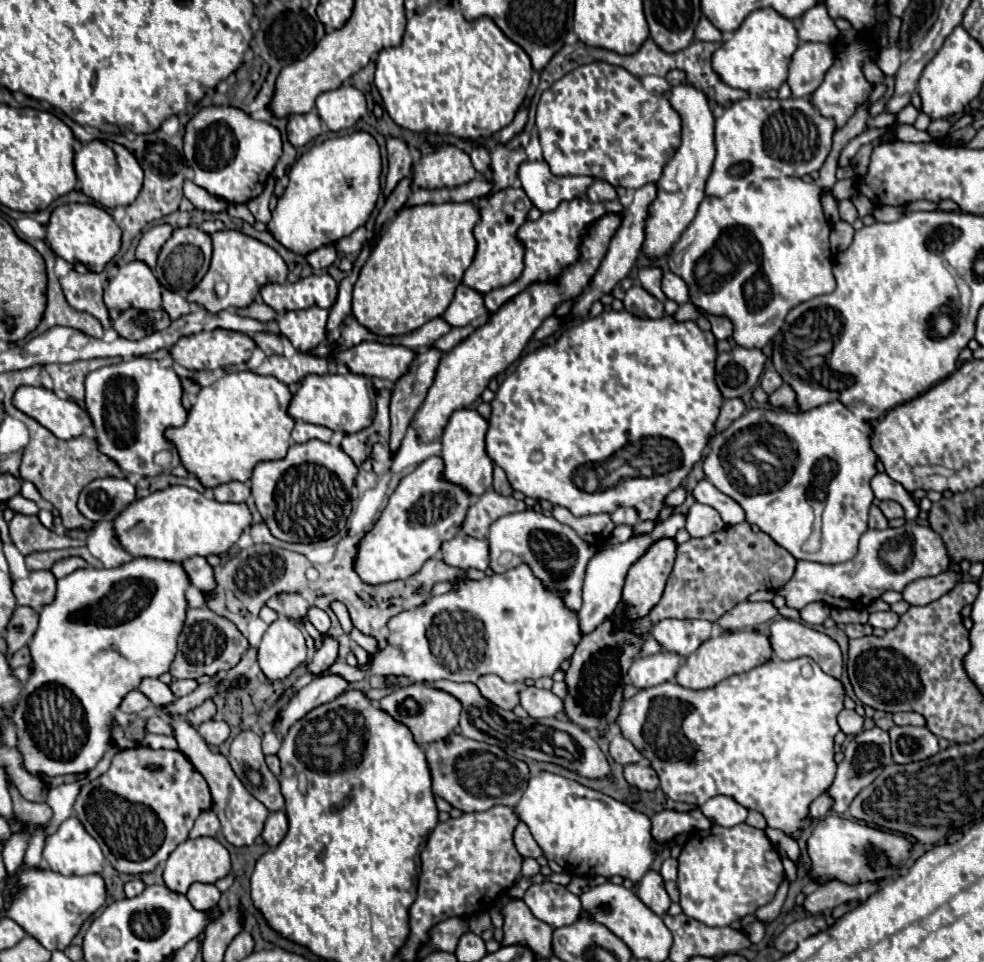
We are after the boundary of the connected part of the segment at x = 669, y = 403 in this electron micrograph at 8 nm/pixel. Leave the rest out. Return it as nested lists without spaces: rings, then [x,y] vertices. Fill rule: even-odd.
[[[610,310],[582,320],[570,326],[554,344],[524,356],[516,370],[500,384],[492,400],[486,452],[506,472],[512,488],[528,498],[564,506],[574,516],[634,506],[648,510],[648,518],[656,520],[666,494],[678,488],[692,466],[702,460],[708,438],[716,428],[724,402],[716,386],[716,358],[714,334],[700,330],[696,322],[678,322],[674,316],[658,320],[638,318],[626,310]],[[534,454],[542,458],[534,460]],[[616,456],[620,462],[610,462]],[[588,464],[602,464],[602,468],[586,468]],[[622,466],[634,468],[636,472],[628,474],[636,476],[618,476]]]

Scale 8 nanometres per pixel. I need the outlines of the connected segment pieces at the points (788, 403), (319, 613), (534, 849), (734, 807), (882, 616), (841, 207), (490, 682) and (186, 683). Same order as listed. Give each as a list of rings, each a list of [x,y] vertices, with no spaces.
[[[782,384],[780,390],[772,392],[772,394],[770,394],[770,404],[772,404],[774,408],[792,408],[792,406],[796,404],[796,394],[794,394],[792,386]]]
[[[312,606],[312,608],[308,610],[308,620],[314,624],[314,628],[316,628],[320,634],[328,634],[330,618],[328,618],[328,614],[326,614],[324,610],[320,610],[320,608]]]
[[[524,822],[518,824],[518,828],[514,830],[514,844],[516,844],[516,850],[524,856],[524,858],[534,858],[538,860],[540,856],[544,856],[542,848],[536,844],[536,840],[532,838],[528,826]]]
[[[714,796],[704,806],[700,806],[700,810],[710,822],[726,828],[742,824],[748,816],[748,810],[730,796]]]
[[[874,612],[870,614],[868,624],[872,628],[882,628],[882,630],[892,630],[898,624],[898,614],[894,612]]]
[[[850,200],[838,202],[838,212],[840,212],[840,218],[846,220],[848,224],[854,224],[854,220],[858,218],[858,212],[856,212],[856,208],[854,208],[854,204]]]
[[[494,674],[480,678],[476,686],[486,700],[490,700],[494,706],[502,710],[514,710],[520,704],[520,690],[526,688],[526,684],[520,684],[520,682],[508,684],[500,676],[494,676]]]
[[[174,680],[174,682],[170,684],[170,690],[172,690],[172,694],[174,694],[176,698],[182,698],[182,696],[194,692],[196,686],[198,686],[196,680]]]

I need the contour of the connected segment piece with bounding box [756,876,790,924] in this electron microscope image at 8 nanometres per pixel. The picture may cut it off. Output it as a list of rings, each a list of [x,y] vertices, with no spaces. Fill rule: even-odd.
[[[784,876],[784,882],[780,884],[774,900],[772,900],[770,904],[766,904],[766,906],[762,906],[762,908],[756,910],[756,920],[764,922],[764,924],[770,924],[772,920],[778,918],[778,914],[780,914],[780,910],[782,910],[782,906],[784,906],[784,900],[786,900],[788,884],[790,884],[790,882],[788,882],[788,876]]]

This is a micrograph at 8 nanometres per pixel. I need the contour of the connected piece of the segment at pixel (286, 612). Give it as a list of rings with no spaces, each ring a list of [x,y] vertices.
[[[282,592],[282,594],[276,594],[268,600],[268,608],[276,610],[278,614],[282,616],[288,616],[288,618],[304,618],[306,616],[306,610],[310,608],[310,604],[300,596],[300,594],[288,594],[288,592]]]

